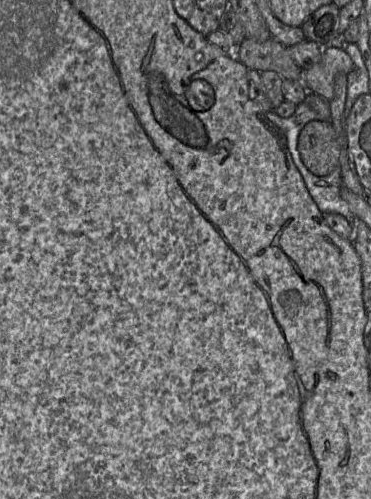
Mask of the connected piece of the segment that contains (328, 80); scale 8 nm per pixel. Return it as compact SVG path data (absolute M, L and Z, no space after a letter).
M322 47L320 61L309 69L303 69L302 81L308 91L331 100L334 95L335 75L339 72L348 74L353 69L354 64L343 48Z

